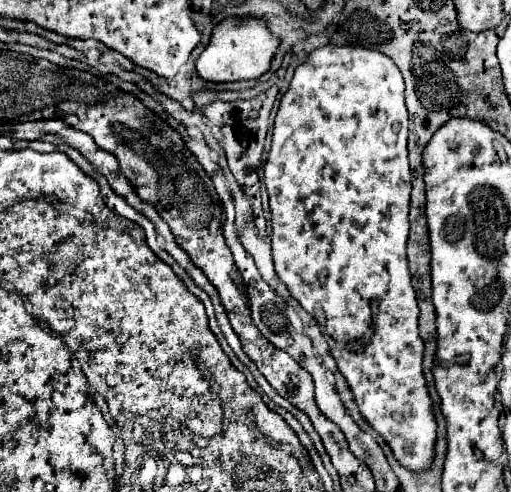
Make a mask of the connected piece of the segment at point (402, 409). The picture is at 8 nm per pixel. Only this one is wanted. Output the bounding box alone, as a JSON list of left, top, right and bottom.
[264,45,436,473]

